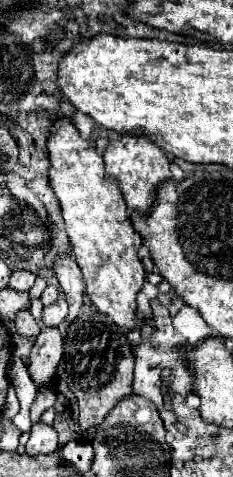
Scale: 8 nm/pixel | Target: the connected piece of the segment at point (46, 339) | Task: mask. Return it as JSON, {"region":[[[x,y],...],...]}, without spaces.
{"region":[[[42,328],[40,334],[36,336],[36,344],[30,354],[28,370],[30,370],[30,378],[38,386],[46,386],[54,378],[56,366],[64,354],[62,342],[64,338],[58,328]]]}

